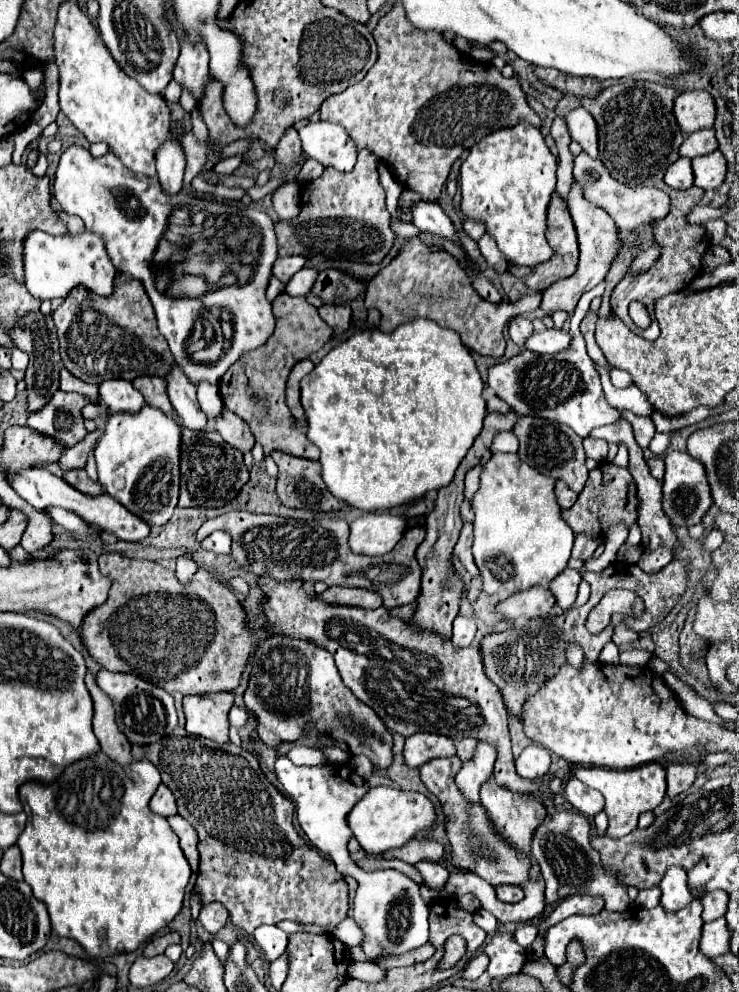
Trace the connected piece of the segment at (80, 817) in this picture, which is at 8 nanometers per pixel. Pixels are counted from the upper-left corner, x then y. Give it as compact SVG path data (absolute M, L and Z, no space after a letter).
M97 752L67 766L51 784L31 780L19 788L27 814L27 826L17 840L23 854L25 882L33 888L33 896L47 906L53 930L59 936L77 940L91 958L133 952L159 928L165 928L179 914L191 876L191 866L179 848L179 838L163 816L149 810L149 798L161 784L159 770L149 760L133 760L127 772L131 778L123 766Z

